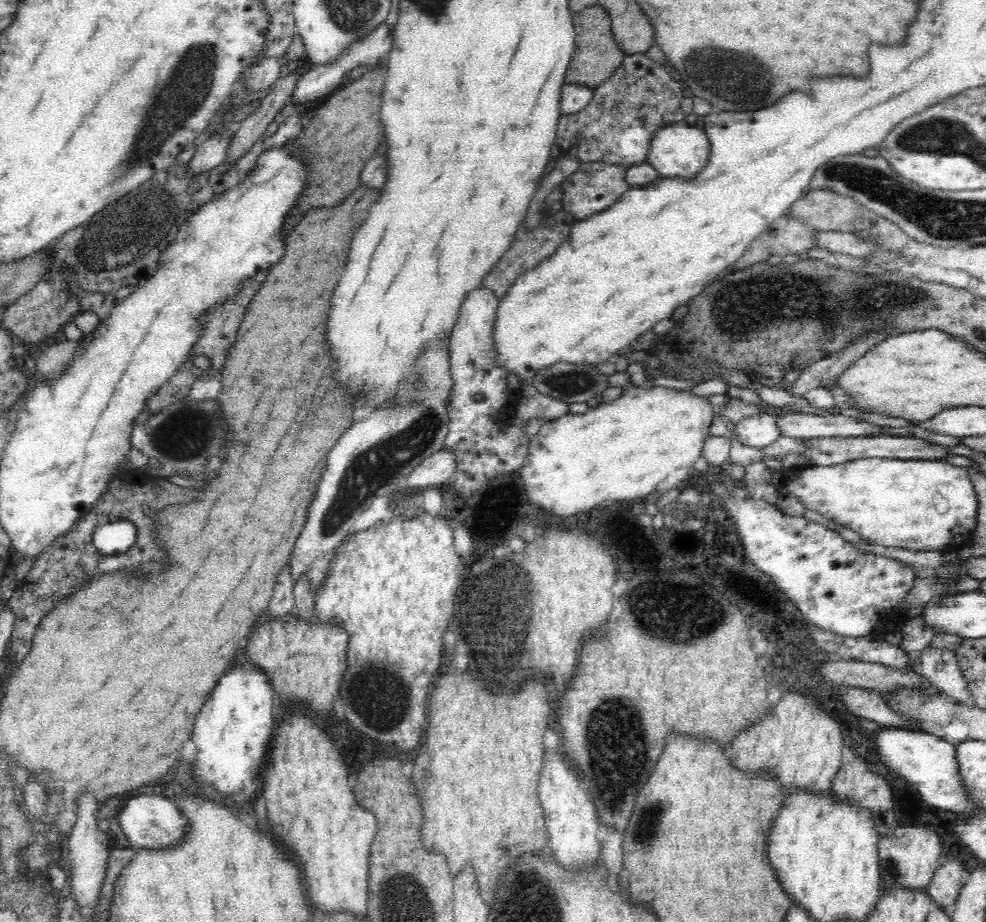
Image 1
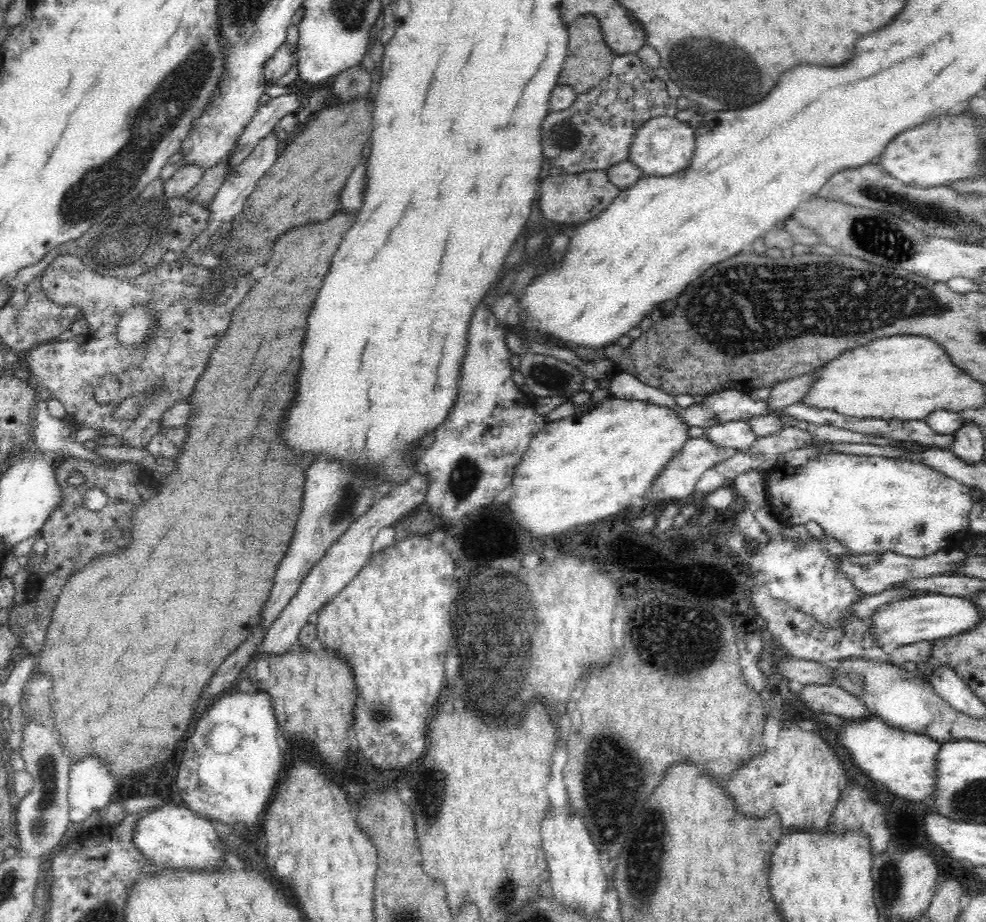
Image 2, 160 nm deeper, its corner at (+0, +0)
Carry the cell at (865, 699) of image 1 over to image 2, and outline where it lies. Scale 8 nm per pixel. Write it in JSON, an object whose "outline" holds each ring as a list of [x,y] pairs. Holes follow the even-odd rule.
{"outline":[[[808,684],[795,693],[800,703],[814,713],[834,714],[844,719],[871,716],[864,702],[837,684]]]}

